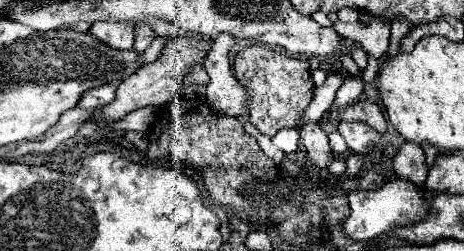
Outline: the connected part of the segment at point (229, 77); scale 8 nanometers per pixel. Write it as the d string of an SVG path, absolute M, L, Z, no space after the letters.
M221 33L213 41L213 49L205 59L205 71L209 75L207 101L217 113L227 117L239 117L245 109L245 89L231 72L228 58L231 45L233 37Z

